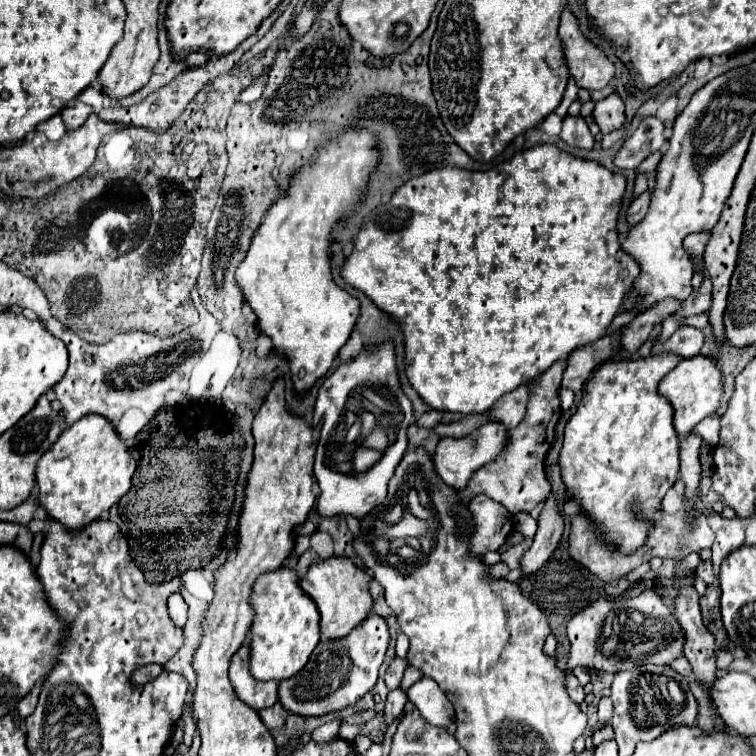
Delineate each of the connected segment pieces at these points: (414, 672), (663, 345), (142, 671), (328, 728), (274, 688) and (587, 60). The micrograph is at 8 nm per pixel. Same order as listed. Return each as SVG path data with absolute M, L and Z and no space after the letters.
M408 667L406 673L404 673L404 677L402 677L402 681L400 681L400 687L406 691L406 689L408 689L412 683L416 683L420 677L422 677L422 671L420 671L420 669Z
M680 327L670 339L656 343L652 347L652 355L660 355L662 351L668 351L672 355L678 355L680 359L690 359L700 353L702 343L704 343L704 335L700 329Z
M144 665L144 667L138 667L138 669L134 671L134 675L130 677L130 683L132 683L134 687L140 687L140 685L156 679L156 677L162 673L162 669L164 669L162 665Z
M335 720L315 729L311 734L312 740L316 743L325 743L337 738L340 724L340 720Z
M242 645L240 651L234 655L230 663L230 681L236 691L236 695L256 711L264 707L272 707L278 701L278 683L276 681L266 681L258 683L250 675L250 665L248 665L248 655L250 649L248 645Z
M568 9L562 11L558 37L562 41L564 63L568 65L568 71L580 89L596 91L610 83L614 77L614 65L580 33L578 21Z

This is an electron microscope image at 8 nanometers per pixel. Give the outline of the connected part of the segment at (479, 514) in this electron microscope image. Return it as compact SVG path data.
M484 495L470 503L470 511L476 521L476 531L470 537L468 551L474 557L480 557L488 551L498 551L514 529L514 517L500 503L494 503Z

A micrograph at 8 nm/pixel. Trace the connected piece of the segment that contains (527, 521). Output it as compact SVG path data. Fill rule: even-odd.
M520 512L515 516L515 530L525 537L534 538L537 531L537 520L529 513Z

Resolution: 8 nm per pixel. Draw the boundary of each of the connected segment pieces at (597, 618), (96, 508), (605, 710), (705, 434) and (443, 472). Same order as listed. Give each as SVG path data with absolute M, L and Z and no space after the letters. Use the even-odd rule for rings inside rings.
M644 591L632 599L598 599L582 613L578 613L568 623L568 639L570 639L570 659L568 667L574 669L578 665L618 673L634 669L636 665L666 665L682 655L684 639L682 629L672 613L668 613L666 605L654 591Z
M86 415L86 419L64 429L50 451L38 461L36 501L46 509L50 519L62 523L70 531L78 531L100 519L104 511L128 493L134 471L136 461L128 453L128 447L118 439L114 427L100 415Z
M603 697L598 705L597 715L601 722L610 721L613 714L613 705L609 697Z
M718 413L708 415L708 417L694 429L694 433L698 433L706 443L716 445L716 443L718 443L718 433L720 433L720 417L718 417Z
M486 423L464 439L444 437L444 439L440 439L436 453L434 453L436 473L452 489L462 489L462 487L466 487L466 483L468 483L468 479L472 477L474 471L478 471L484 463L488 463L490 459L496 459L500 455L500 451L506 447L506 443L508 443L506 427L502 427L500 423Z

